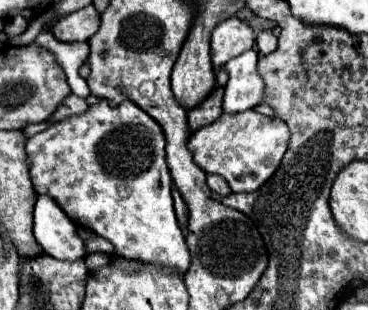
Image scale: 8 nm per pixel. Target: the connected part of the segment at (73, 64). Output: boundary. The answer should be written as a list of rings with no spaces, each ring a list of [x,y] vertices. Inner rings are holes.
[[[40,32],[38,38],[34,40],[34,44],[38,48],[44,48],[44,50],[54,54],[56,62],[60,64],[60,68],[66,74],[66,82],[68,82],[72,94],[76,94],[80,98],[88,98],[88,94],[90,94],[88,84],[78,74],[80,64],[84,64],[88,60],[88,54],[90,54],[88,44],[86,42],[82,42],[82,44],[62,44],[62,42],[54,40],[52,32]]]

